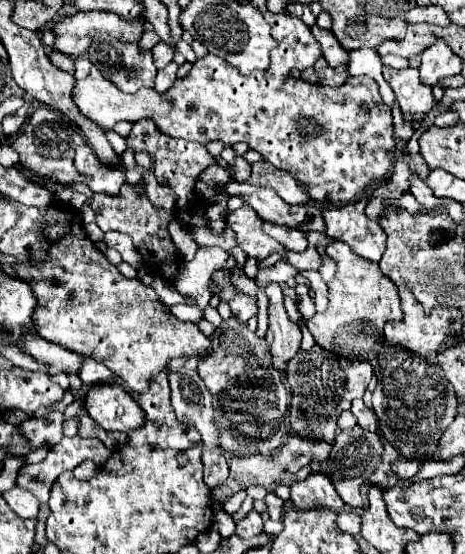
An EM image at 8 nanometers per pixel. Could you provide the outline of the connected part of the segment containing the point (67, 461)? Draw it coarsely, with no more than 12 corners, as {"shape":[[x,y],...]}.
{"shape":[[62,438],[18,486],[46,502],[64,470],[84,460],[104,466],[110,450],[98,438]]}

